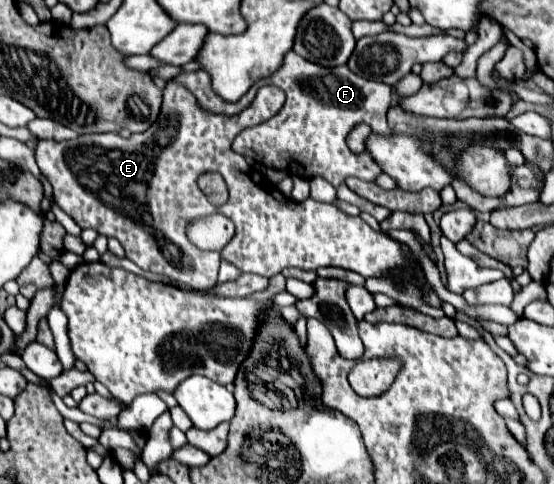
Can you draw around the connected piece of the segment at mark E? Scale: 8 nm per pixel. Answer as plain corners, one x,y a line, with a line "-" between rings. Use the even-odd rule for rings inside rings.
174,79
166,81
162,93
158,121
144,133
136,133
128,139
118,133
100,133
80,135
60,143
38,143
36,163
50,181
58,207
82,229
94,229
104,237
116,237
126,257
140,269
182,281
194,289
216,285
222,257
242,273
256,273
262,277
274,277
286,267
316,271
332,265
356,271
362,277
386,277
400,285
404,277
394,275
394,269
400,269
420,291
424,303
442,307
442,299
428,279
418,279
416,275
416,267
422,267
420,259
412,251
408,255
400,241
374,231
360,217
344,215
332,203
314,199
296,203
284,197
264,173
252,169
242,155
232,151
232,141
242,129
258,125
282,109
282,89
274,85
262,87
250,107
234,117
202,113
194,95
182,89
-
208,171
216,171
226,179
230,197
222,207
212,207
198,189
198,177
-
210,213
222,213
236,223
236,235
222,253
200,251
188,243
184,233
190,219
-
172,245
180,253
172,253

